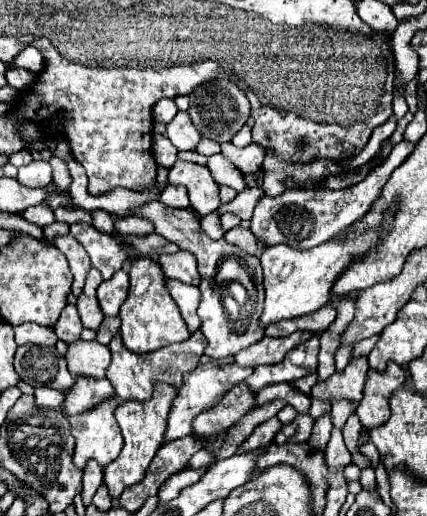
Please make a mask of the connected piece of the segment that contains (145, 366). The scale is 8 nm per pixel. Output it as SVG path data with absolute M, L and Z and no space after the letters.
M197 331L187 341L173 343L167 349L157 349L157 351L139 355L139 353L131 353L121 343L121 335L117 333L109 343L109 349L113 353L113 361L107 369L107 379L115 387L119 399L123 399L123 401L147 401L151 397L151 389L153 389L155 381L163 381L163 383L169 383L173 387L181 387L183 373L187 373L199 365L199 359L203 355L205 345L207 345L207 339L203 337L201 331Z

